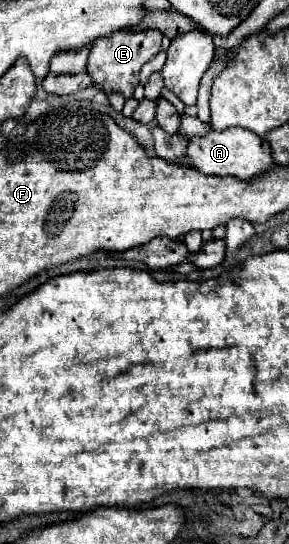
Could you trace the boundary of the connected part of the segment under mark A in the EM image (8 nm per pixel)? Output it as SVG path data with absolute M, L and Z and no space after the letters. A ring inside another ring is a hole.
M210 128L204 136L194 136L188 140L188 150L190 166L204 172L204 174L214 174L214 176L236 176L242 180L248 180L256 174L262 174L270 170L272 156L268 152L268 144L254 132L248 132L244 128L230 128L230 130L214 130Z

